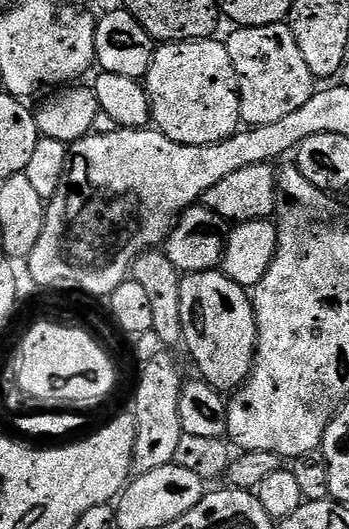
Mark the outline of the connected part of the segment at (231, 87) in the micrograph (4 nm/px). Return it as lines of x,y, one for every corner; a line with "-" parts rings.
205,37
199,41
167,41
159,44
144,78
150,96
150,116
158,132
181,145
215,145
239,132
240,95
236,67
228,55
226,42

